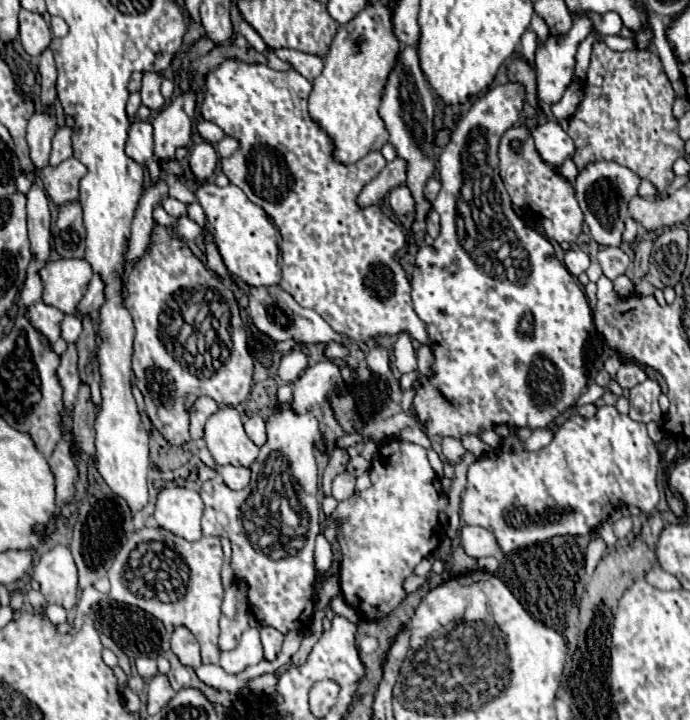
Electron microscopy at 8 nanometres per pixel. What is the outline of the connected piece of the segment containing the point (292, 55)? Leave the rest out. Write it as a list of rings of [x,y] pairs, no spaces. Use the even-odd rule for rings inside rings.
[[[280,48],[280,50],[276,50],[276,56],[284,62],[292,64],[292,68],[310,82],[324,70],[324,58],[316,56],[316,54],[302,54],[298,50]]]

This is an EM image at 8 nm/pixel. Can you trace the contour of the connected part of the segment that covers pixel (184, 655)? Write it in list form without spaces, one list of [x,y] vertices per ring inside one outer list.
[[[178,626],[174,628],[172,636],[170,636],[170,644],[172,644],[172,652],[180,658],[180,662],[184,666],[190,666],[190,668],[198,668],[202,662],[200,662],[200,648],[198,648],[198,642],[194,638],[194,634],[184,628],[184,626]]]

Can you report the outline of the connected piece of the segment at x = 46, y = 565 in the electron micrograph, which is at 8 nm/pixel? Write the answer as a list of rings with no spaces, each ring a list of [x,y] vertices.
[[[56,544],[40,554],[34,566],[34,580],[40,582],[40,592],[50,604],[60,604],[66,610],[76,604],[78,572],[66,544]]]

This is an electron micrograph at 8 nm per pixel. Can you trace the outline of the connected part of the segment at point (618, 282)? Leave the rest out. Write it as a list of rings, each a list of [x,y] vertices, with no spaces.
[[[618,276],[618,278],[614,280],[614,292],[616,292],[618,298],[628,298],[628,296],[632,296],[632,294],[634,294],[634,284],[632,284],[632,280],[626,278],[626,276]]]

